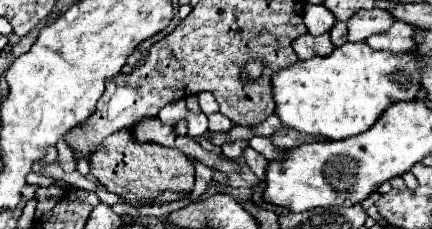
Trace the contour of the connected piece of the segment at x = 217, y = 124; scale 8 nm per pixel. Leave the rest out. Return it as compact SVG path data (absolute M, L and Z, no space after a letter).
M221 112L209 114L207 118L209 118L209 130L211 130L211 132L225 132L225 130L229 130L229 128L235 126L235 124L233 124L229 118L225 118Z

